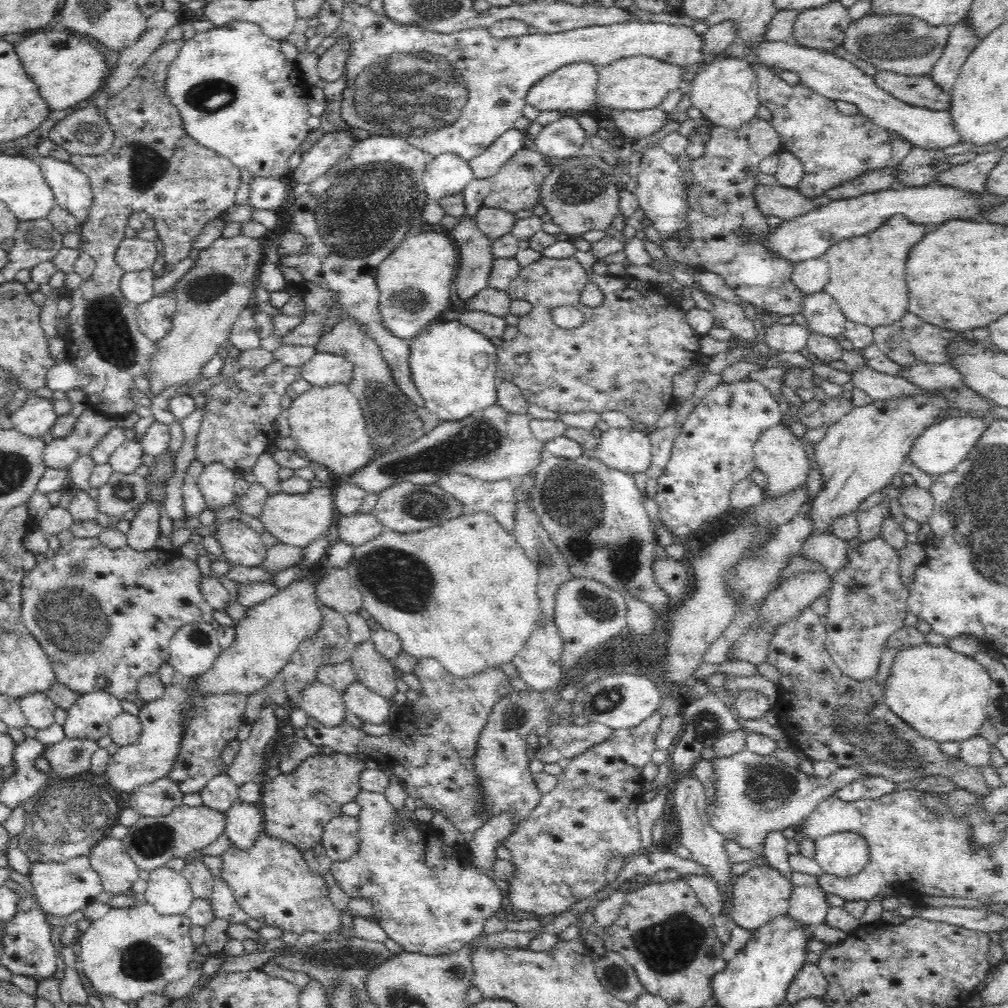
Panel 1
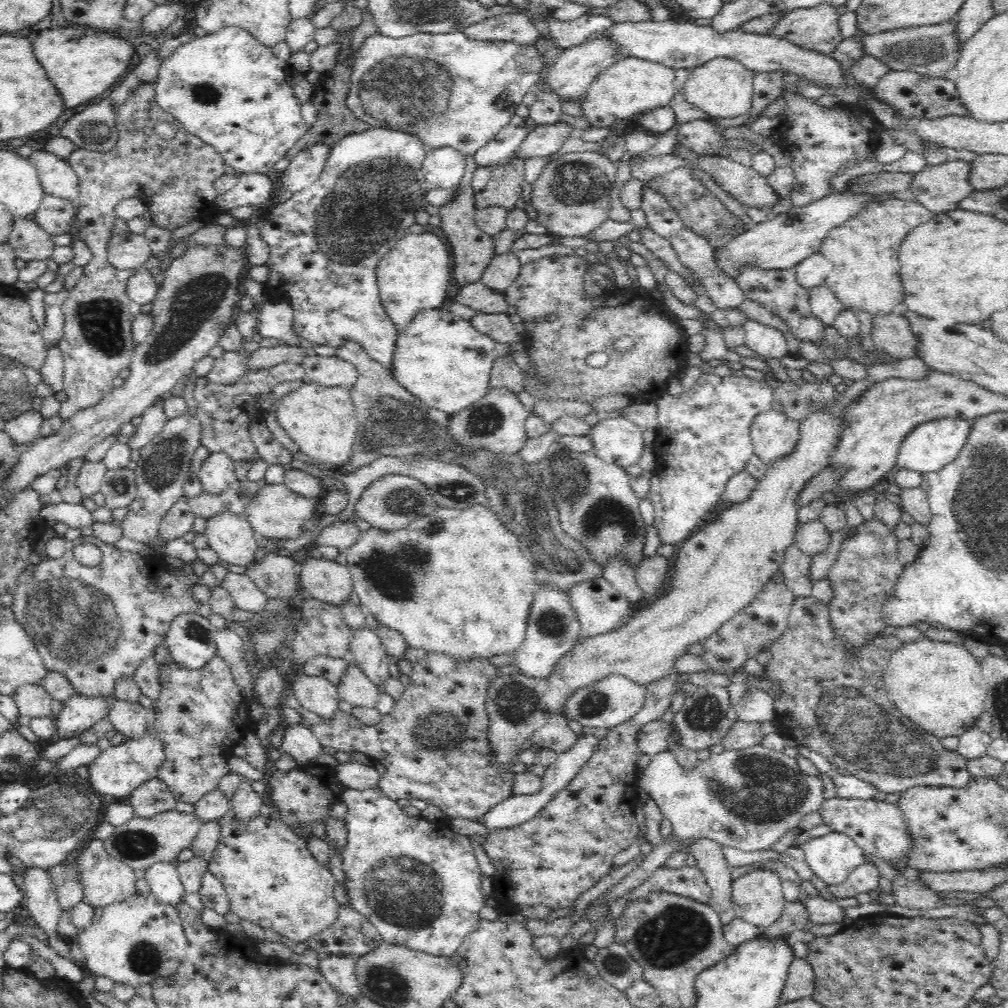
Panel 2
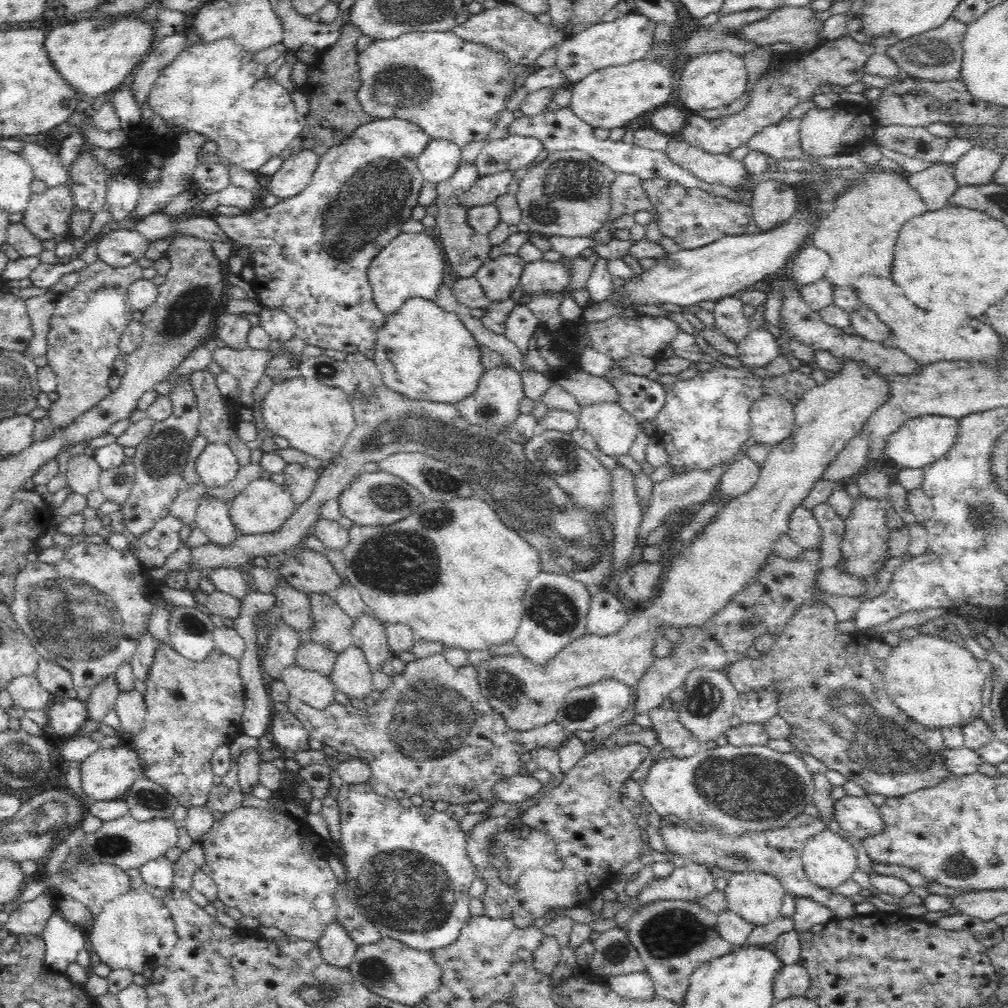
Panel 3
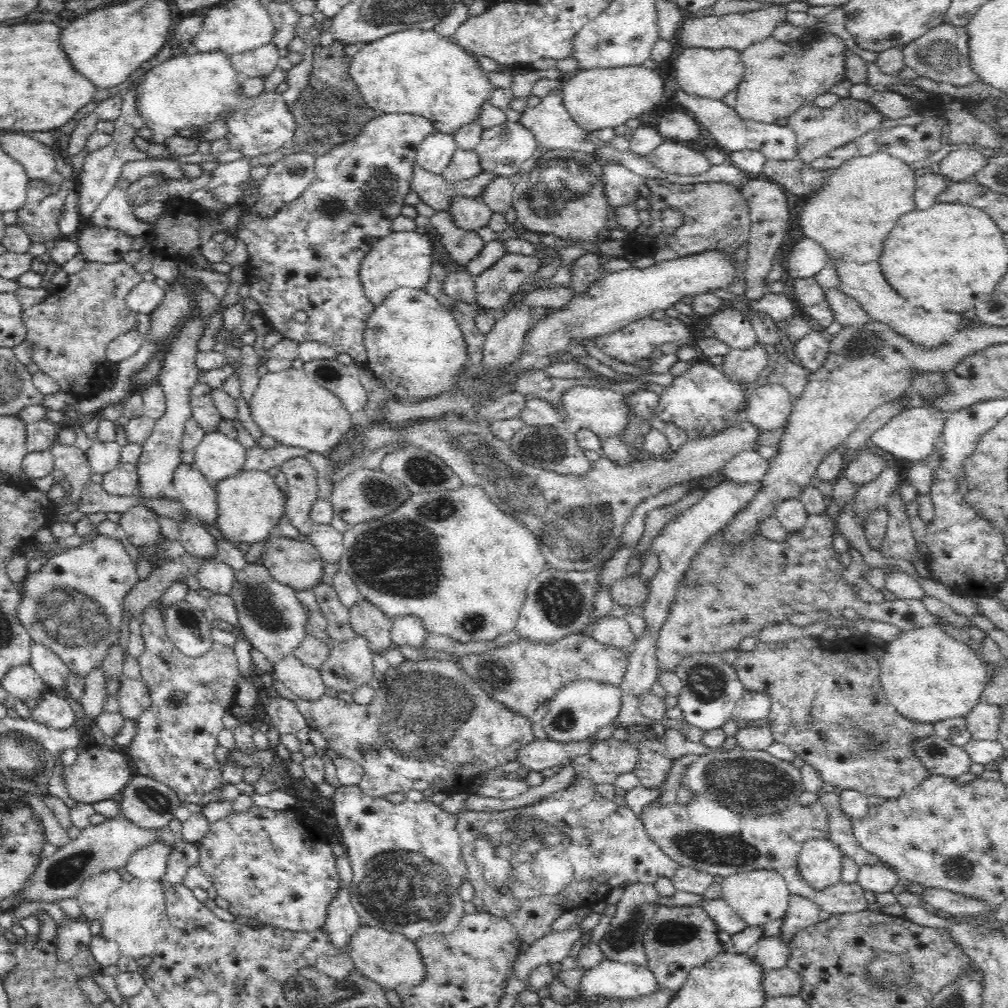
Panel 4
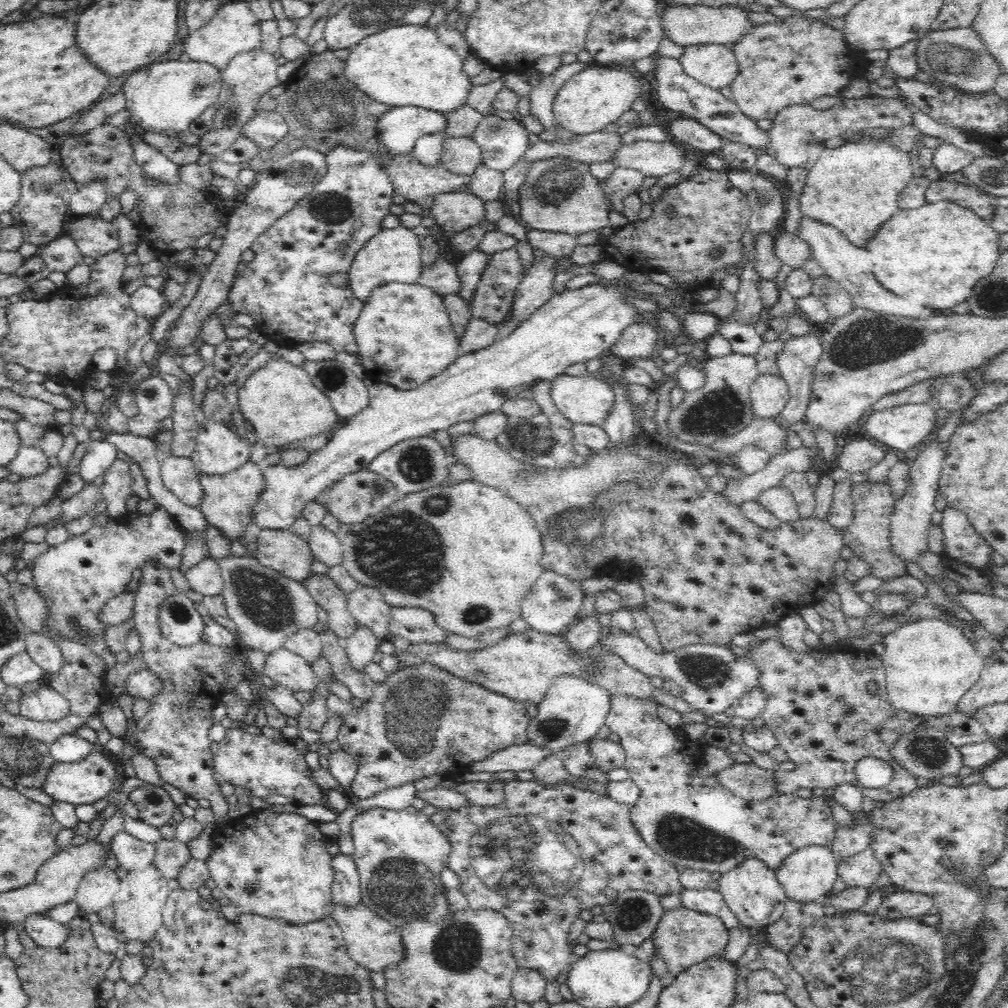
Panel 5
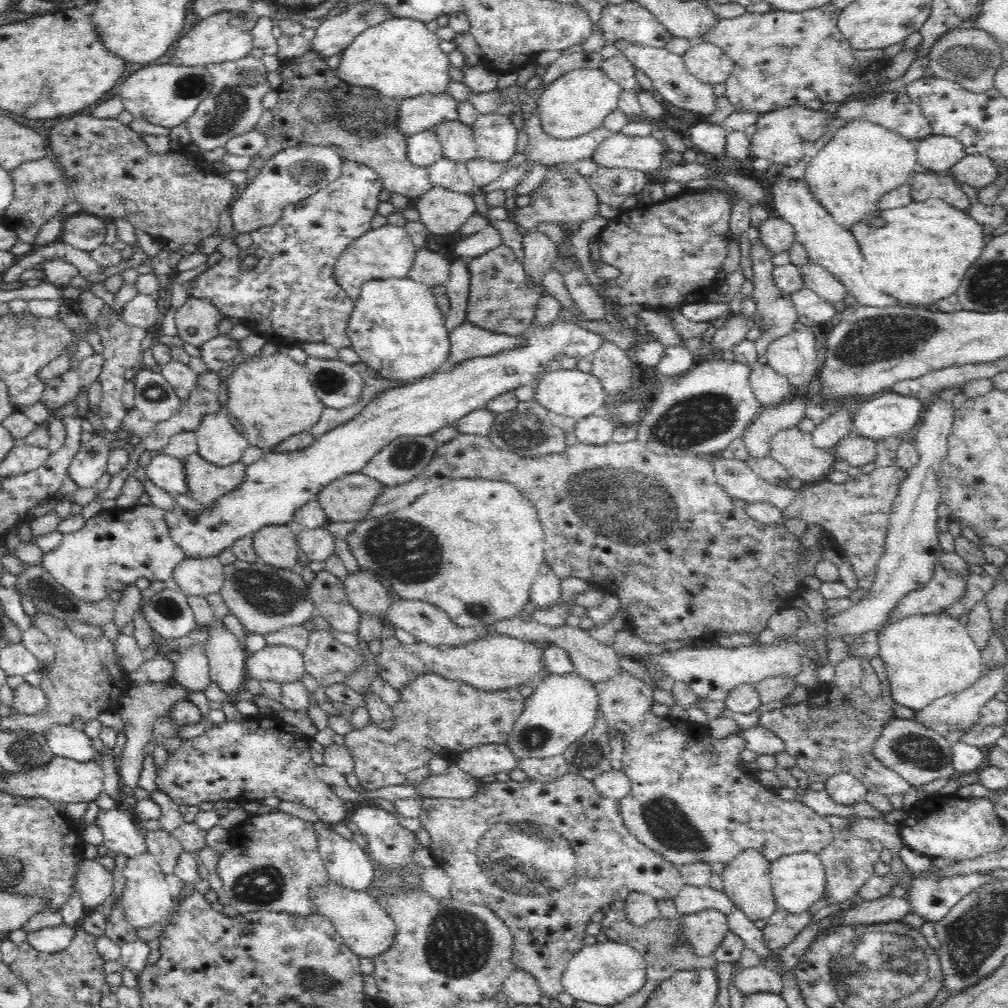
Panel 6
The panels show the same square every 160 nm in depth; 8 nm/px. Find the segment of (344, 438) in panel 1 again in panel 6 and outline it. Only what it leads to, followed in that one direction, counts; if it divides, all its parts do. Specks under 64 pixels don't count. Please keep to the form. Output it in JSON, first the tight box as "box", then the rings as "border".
{"box":[225,351,326,449],"border":[[[279,351],[252,357],[232,367],[226,381],[229,398],[225,412],[230,412],[241,423],[249,444],[261,449],[273,448],[294,434],[310,430],[326,409],[310,383],[305,365]]]}

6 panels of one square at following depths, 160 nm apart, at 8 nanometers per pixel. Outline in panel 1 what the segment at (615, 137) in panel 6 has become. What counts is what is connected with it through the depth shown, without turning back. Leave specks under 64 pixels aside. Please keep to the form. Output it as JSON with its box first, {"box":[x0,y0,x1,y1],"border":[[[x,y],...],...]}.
{"box":[754,183,820,221],"border":[[[776,183],[773,185],[756,184],[754,199],[760,211],[766,216],[778,216],[784,221],[798,218],[820,205],[814,199],[808,199],[802,195],[798,189]]]}

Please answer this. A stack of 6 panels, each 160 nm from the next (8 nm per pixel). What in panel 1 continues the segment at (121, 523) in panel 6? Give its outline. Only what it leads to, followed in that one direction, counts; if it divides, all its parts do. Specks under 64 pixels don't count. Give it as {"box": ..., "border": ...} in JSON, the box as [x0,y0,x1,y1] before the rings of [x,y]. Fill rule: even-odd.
{"box":[20,538,213,701],"border":[[[72,538],[71,542],[64,545],[53,557],[46,559],[28,572],[26,578],[22,582],[21,597],[23,600],[21,606],[20,622],[26,625],[31,633],[40,641],[40,645],[48,654],[52,669],[56,675],[56,680],[60,684],[64,684],[77,692],[80,696],[89,692],[104,691],[114,695],[121,701],[134,701],[138,696],[138,682],[146,676],[146,674],[157,674],[164,664],[169,662],[169,644],[172,636],[186,624],[194,622],[210,623],[213,620],[213,608],[206,602],[202,594],[201,585],[202,574],[196,559],[191,560],[184,557],[180,551],[173,549],[152,549],[144,552],[138,552],[130,548],[127,544],[124,547],[112,550],[100,543],[99,538]],[[74,567],[82,567],[80,572],[73,572]]]}

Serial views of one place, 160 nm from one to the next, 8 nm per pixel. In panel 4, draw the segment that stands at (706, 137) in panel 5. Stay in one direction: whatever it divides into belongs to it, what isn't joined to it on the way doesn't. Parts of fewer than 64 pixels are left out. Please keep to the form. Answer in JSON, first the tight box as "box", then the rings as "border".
{"box":[656,112,700,143],"border":[[[668,112],[658,120],[656,127],[666,140],[686,143],[700,136],[698,121],[688,113]]]}

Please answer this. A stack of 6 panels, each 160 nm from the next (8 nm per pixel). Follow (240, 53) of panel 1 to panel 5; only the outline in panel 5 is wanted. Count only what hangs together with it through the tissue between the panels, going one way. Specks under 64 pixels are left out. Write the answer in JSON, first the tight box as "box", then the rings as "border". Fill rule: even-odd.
{"box":[122,60,288,150],"border":[[[170,60],[160,64],[150,64],[144,70],[132,72],[122,83],[129,118],[145,131],[176,137],[186,132],[188,126],[212,104],[217,105],[223,82],[220,69],[208,62],[182,62]],[[276,108],[272,112],[260,111],[244,123],[241,136],[249,138],[262,150],[276,146],[288,134],[288,123]]]}

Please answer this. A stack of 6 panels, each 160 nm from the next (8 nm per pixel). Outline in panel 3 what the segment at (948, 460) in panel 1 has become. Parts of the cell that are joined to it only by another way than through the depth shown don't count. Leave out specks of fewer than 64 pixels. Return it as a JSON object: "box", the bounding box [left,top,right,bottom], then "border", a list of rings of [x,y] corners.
{"box":[884,416,960,469],"border":[[[916,416],[906,420],[896,432],[890,434],[884,452],[888,454],[890,460],[896,462],[896,469],[923,469],[927,465],[934,464],[936,460],[944,458],[952,450],[958,430],[960,430],[960,423],[958,419],[951,416]]]}

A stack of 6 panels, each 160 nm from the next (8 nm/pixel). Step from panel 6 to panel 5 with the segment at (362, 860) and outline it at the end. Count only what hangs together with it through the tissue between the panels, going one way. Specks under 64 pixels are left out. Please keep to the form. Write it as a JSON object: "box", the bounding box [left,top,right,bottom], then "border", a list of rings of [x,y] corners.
{"box":[331,856,361,906],"border":[[[332,856],[334,881],[331,887],[331,902],[338,906],[356,906],[361,902],[360,873],[352,856]]]}

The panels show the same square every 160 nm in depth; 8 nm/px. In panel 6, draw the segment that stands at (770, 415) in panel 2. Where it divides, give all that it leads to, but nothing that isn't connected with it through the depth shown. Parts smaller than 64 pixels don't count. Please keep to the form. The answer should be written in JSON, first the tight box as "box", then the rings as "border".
{"box":[749,364,793,408],"border":[[[768,364],[752,368],[749,381],[758,403],[763,408],[779,406],[793,396],[789,378],[774,371]]]}

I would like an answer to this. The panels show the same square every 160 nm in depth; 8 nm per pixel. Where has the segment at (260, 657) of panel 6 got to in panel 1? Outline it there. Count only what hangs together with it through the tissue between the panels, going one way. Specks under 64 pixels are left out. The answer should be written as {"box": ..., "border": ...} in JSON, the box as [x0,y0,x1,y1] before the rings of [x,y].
{"box":[297,680,347,727],"border":[[[318,680],[306,686],[297,706],[302,708],[309,718],[316,719],[326,727],[340,727],[340,724],[346,720],[347,708],[343,695],[333,686]]]}

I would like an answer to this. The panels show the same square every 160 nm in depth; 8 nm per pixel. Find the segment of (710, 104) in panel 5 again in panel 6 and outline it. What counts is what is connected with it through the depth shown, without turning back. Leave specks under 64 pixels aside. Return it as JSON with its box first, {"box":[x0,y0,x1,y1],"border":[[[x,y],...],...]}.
{"box":[614,40,717,116],"border":[[[623,40],[614,42],[614,45],[622,51],[622,56],[632,63],[636,70],[642,71],[651,80],[657,98],[666,101],[670,106],[690,110],[694,114],[704,114],[704,116],[714,114],[717,98],[716,93],[714,93],[714,85],[706,84],[692,76],[692,73],[689,73],[686,68],[683,56],[664,48],[629,44],[629,42],[623,42]]]}

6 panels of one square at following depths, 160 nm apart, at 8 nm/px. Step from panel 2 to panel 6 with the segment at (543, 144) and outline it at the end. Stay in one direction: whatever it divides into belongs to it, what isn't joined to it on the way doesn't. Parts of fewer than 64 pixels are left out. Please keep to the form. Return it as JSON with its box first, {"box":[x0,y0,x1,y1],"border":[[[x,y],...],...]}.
{"box":[471,114,518,163],"border":[[[481,114],[471,127],[478,159],[502,163],[517,153],[518,129],[508,115]]]}

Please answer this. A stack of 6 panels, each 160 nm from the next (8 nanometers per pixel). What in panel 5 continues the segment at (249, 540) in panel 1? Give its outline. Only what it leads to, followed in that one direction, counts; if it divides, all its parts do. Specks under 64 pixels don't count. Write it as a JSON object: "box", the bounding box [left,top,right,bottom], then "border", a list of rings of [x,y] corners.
{"box":[160,454,204,507],"border":[[[171,454],[162,457],[160,474],[164,485],[187,506],[200,507],[200,502],[204,498],[204,489],[200,483],[201,473],[194,466],[191,457]]]}

